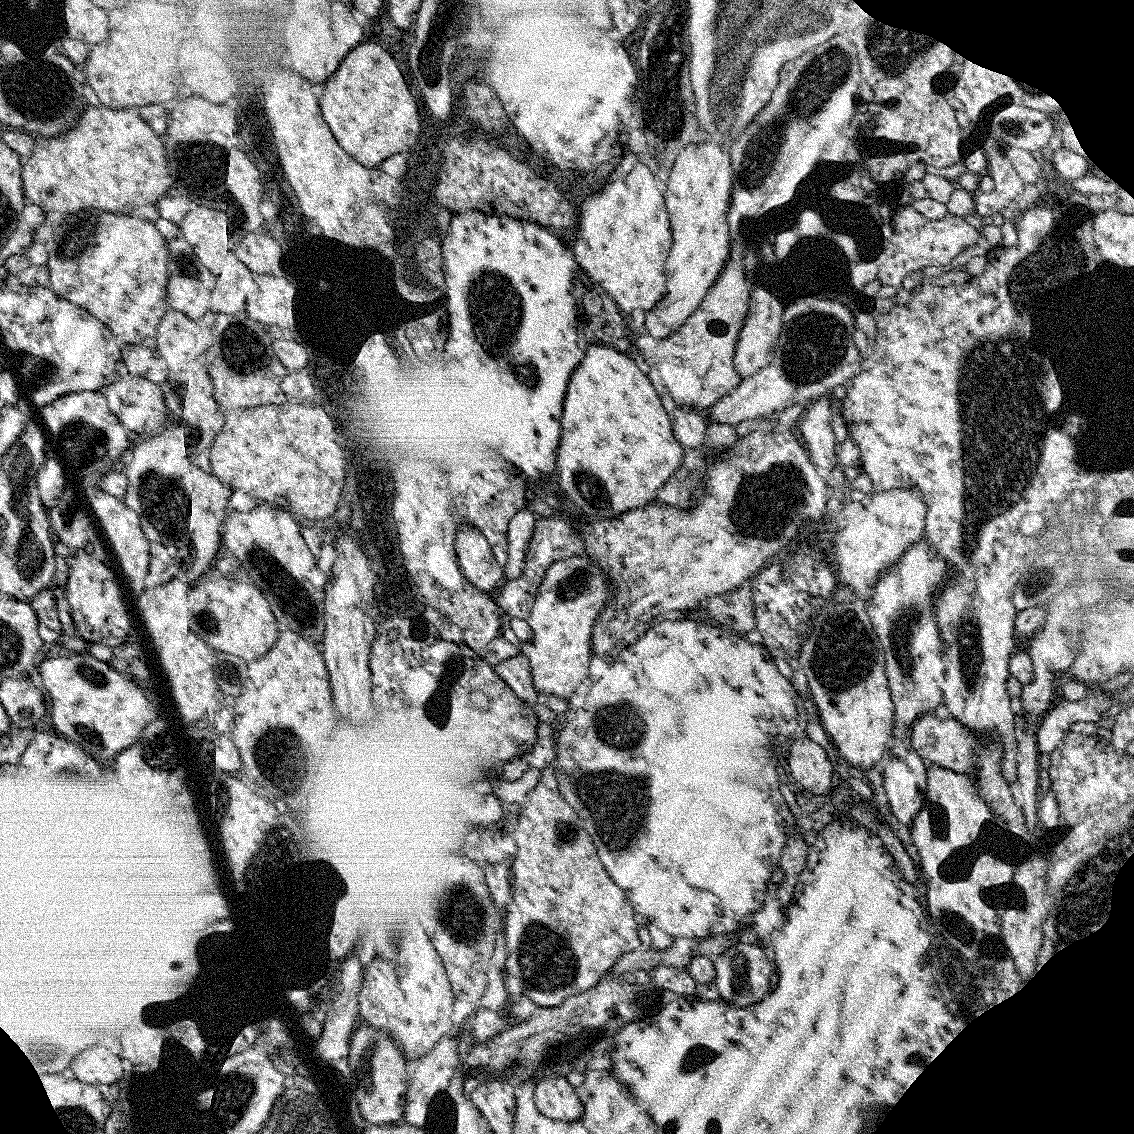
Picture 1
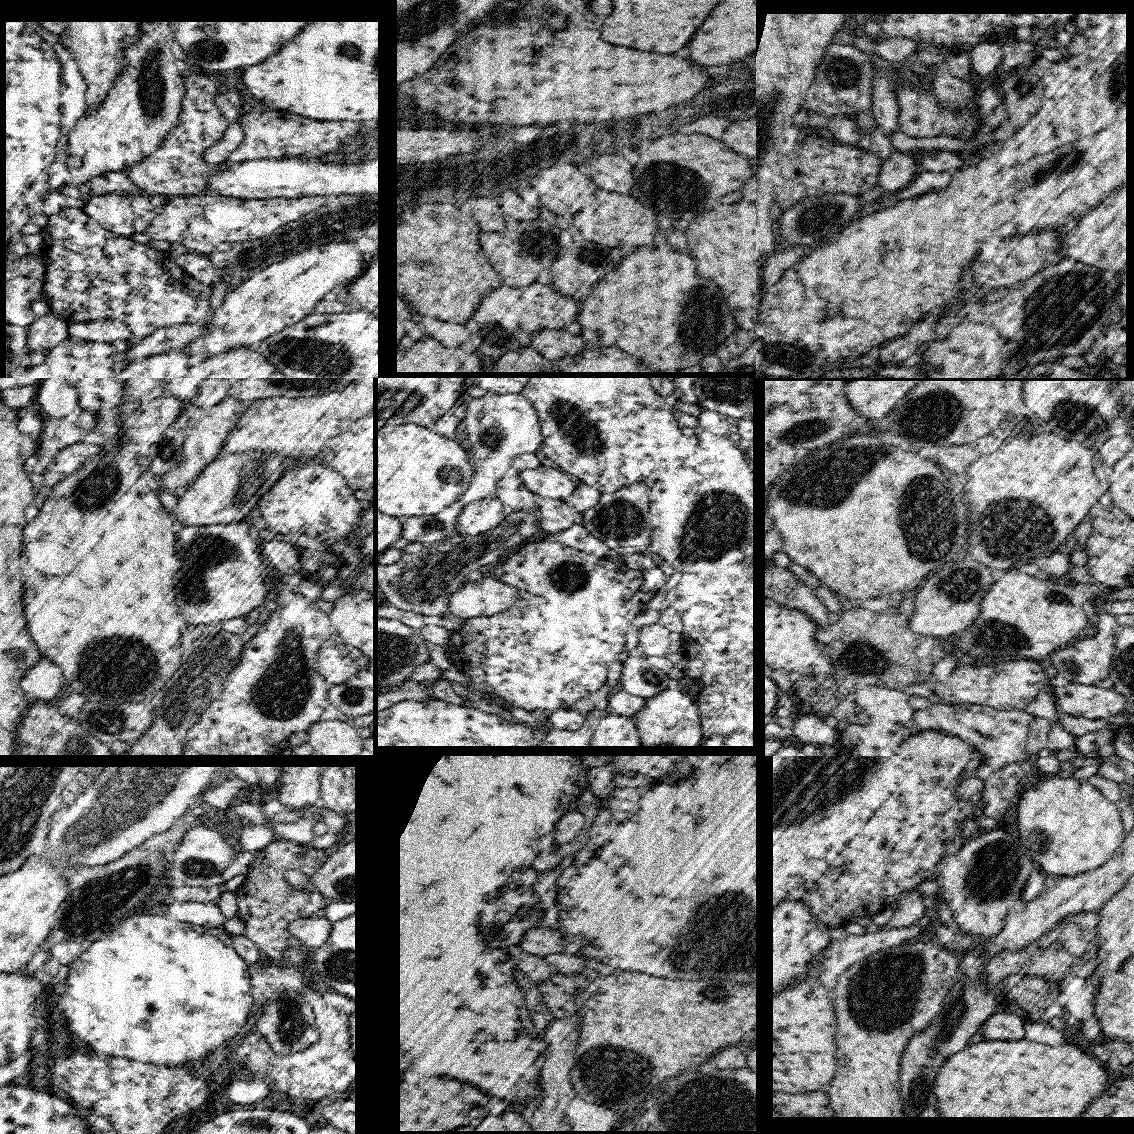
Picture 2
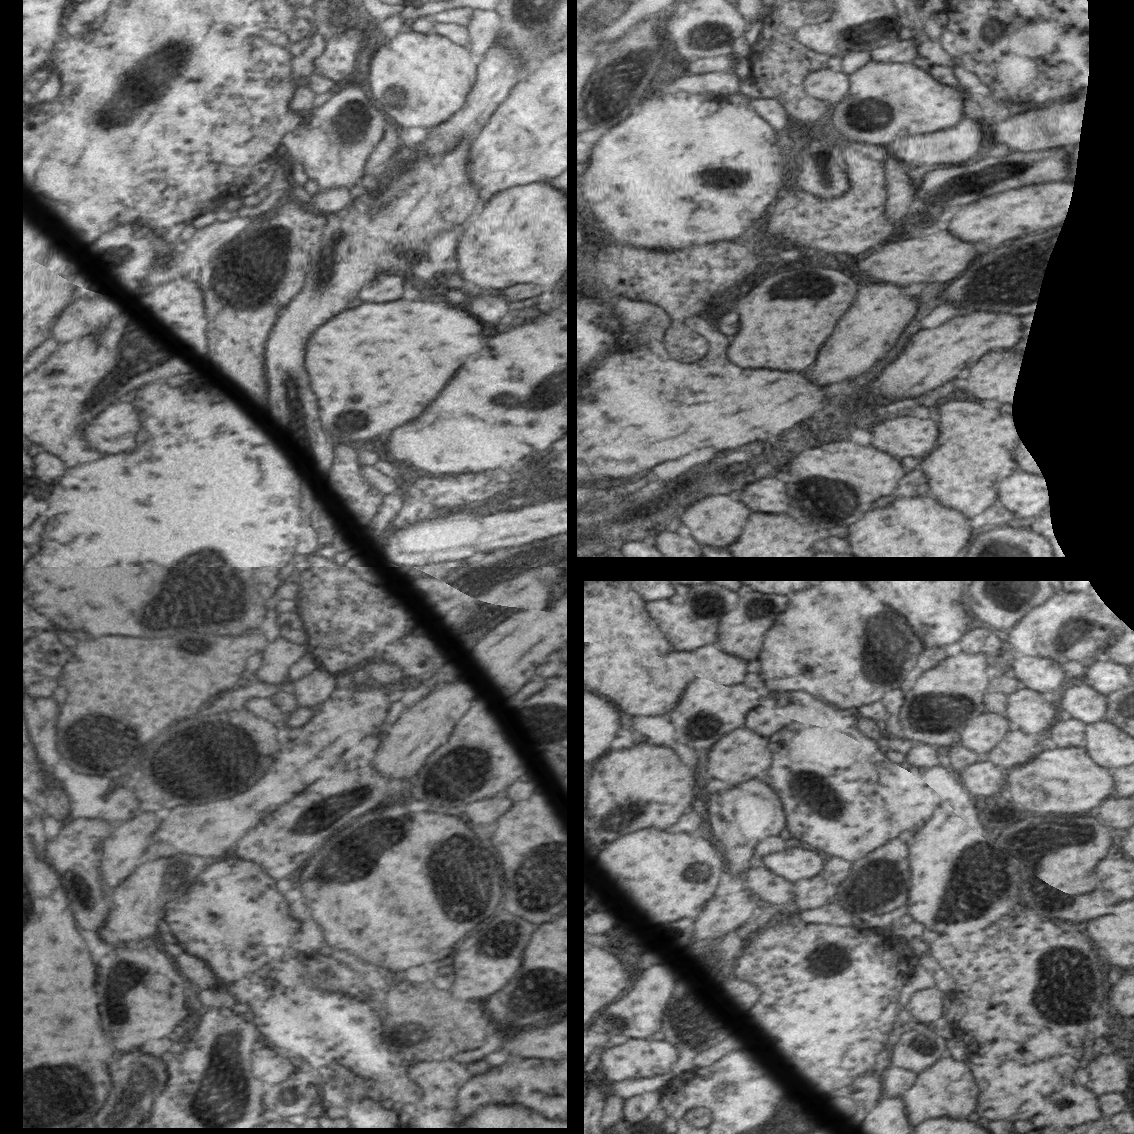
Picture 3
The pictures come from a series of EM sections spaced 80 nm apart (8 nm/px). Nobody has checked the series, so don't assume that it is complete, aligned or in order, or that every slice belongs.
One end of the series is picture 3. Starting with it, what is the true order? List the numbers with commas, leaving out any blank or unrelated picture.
3, 2, 1

